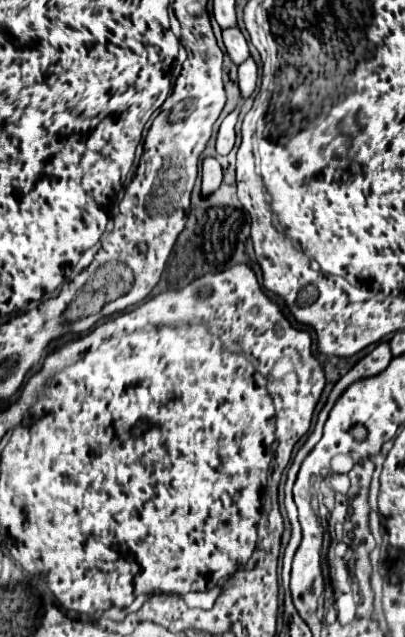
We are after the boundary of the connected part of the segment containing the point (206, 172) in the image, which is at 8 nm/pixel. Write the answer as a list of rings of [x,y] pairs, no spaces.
[[[207,157],[207,159],[203,159],[203,167],[201,167],[201,193],[203,195],[211,195],[213,191],[217,191],[217,187],[221,185],[221,179],[223,179],[223,175],[221,175],[221,165],[217,163],[217,159],[211,159],[211,157]]]

